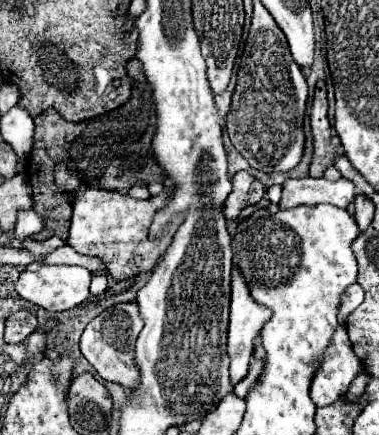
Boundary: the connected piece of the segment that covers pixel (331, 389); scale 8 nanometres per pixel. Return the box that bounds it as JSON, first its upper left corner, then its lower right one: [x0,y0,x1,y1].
[311,327,363,407]

